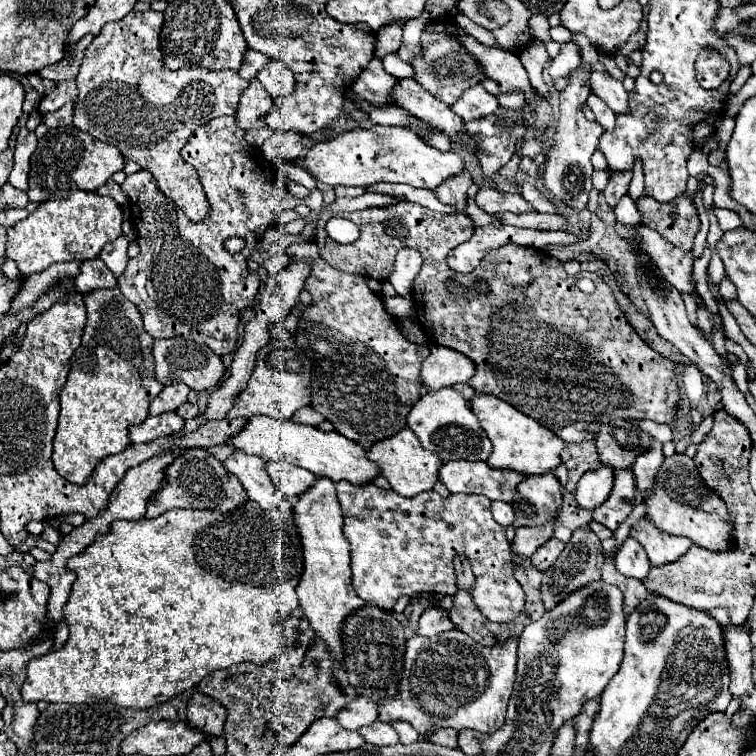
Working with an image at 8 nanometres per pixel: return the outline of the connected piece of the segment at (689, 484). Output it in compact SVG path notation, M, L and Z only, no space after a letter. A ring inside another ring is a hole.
M672 455L666 457L656 489L652 497L644 499L646 503L646 517L656 523L658 529L670 533L670 535L682 535L692 539L692 543L710 549L710 551L730 551L732 539L734 539L734 521L730 519L730 511L726 503L720 499L718 493L710 491L710 487L704 483L700 473L696 471L694 461L688 455Z

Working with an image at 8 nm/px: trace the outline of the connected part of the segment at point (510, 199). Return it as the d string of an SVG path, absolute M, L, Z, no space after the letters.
M482 187L476 193L476 205L486 211L488 215L496 215L496 213L504 213L504 211L512 211L512 213L528 213L534 211L534 207L524 201L522 195L518 193L504 193L498 189L486 189Z

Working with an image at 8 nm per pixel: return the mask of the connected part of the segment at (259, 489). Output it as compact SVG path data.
M234 449L234 453L222 461L228 473L236 475L240 483L244 485L248 497L256 501L262 509L276 509L282 493L276 489L272 479L266 473L266 459L248 455L240 449Z

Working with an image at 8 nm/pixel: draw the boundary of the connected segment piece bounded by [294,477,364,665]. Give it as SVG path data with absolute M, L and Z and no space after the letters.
M320 477L320 485L300 495L294 501L294 521L300 529L302 545L304 545L304 577L296 587L300 597L300 607L314 629L314 633L326 643L334 661L344 663L342 651L342 627L348 615L356 609L364 607L364 601L356 595L352 587L352 571L350 571L350 545L342 533L342 513L336 501L336 491L332 481Z

